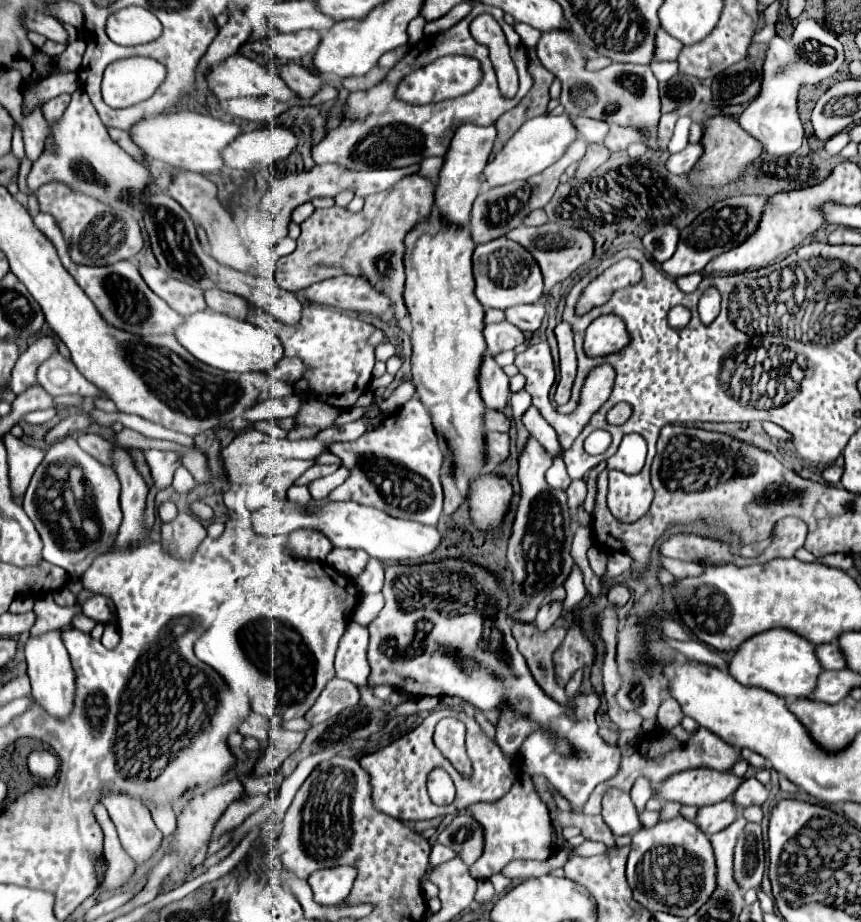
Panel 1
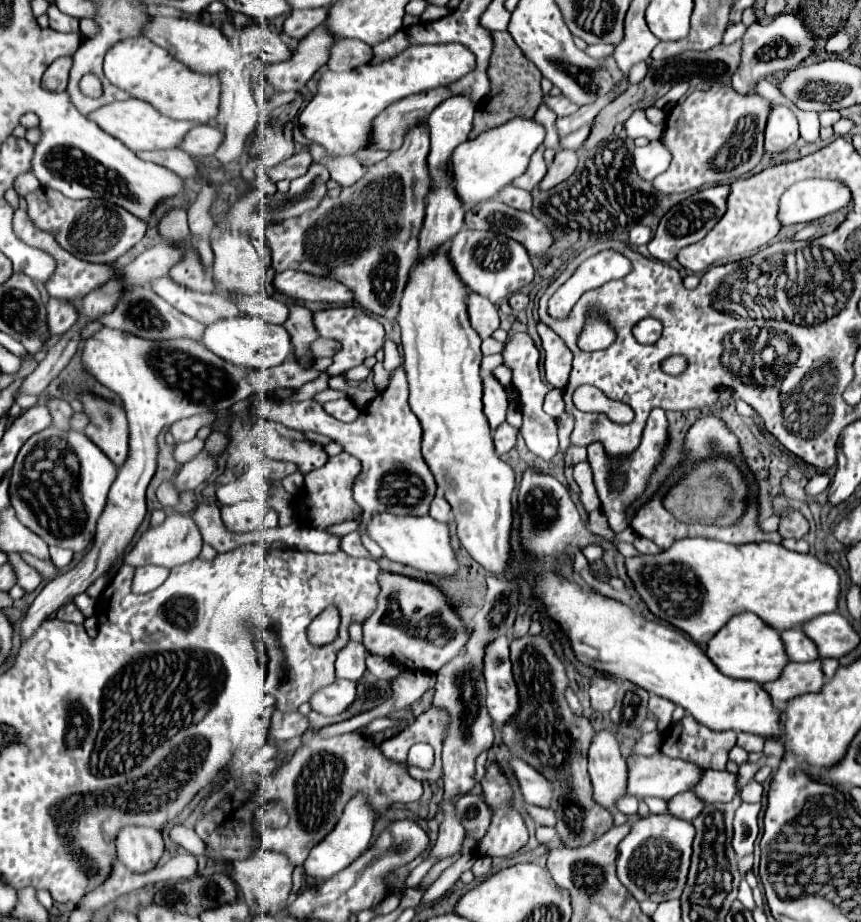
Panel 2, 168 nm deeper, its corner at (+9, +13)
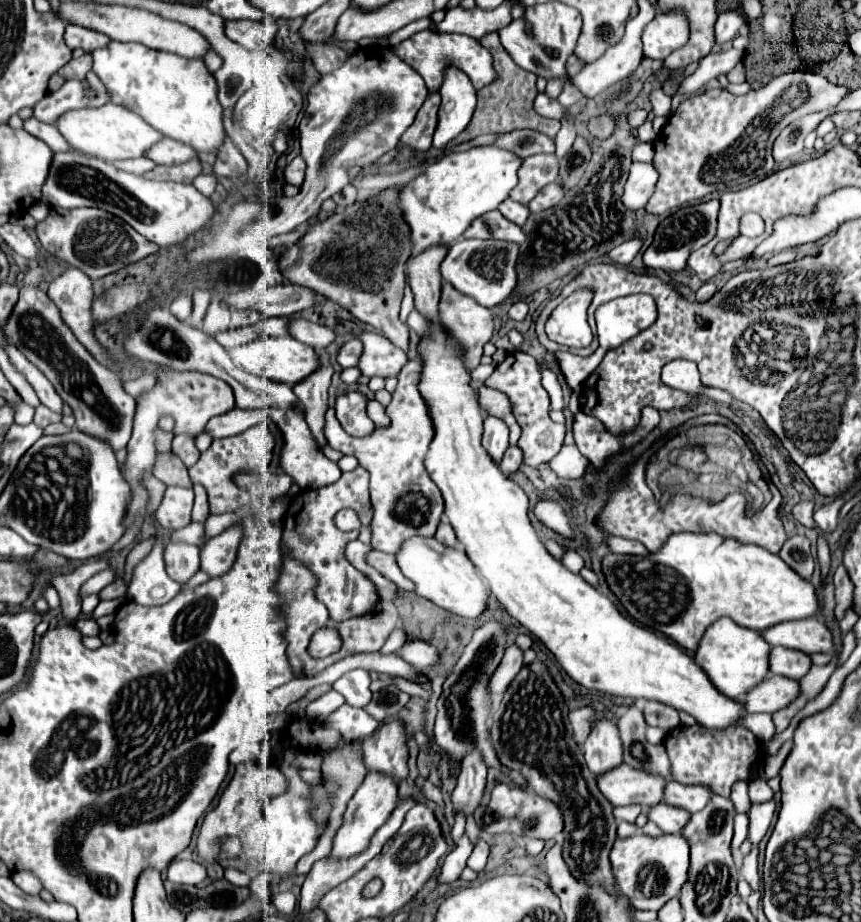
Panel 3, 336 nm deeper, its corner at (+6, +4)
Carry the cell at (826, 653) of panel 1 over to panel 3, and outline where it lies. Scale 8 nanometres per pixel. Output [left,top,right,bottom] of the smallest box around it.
[770,647,812,679]

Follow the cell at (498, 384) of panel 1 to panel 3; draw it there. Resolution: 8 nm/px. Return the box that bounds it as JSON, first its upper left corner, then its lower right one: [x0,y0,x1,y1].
[482,415,508,463]

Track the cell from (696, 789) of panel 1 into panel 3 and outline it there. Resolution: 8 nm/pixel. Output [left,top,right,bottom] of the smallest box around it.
[598,763,668,807]

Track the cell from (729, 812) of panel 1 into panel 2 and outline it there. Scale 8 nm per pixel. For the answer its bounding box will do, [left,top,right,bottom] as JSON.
[667,790,703,822]

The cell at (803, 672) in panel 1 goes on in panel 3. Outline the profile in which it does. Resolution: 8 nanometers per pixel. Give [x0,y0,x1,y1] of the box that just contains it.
[694,617,772,699]

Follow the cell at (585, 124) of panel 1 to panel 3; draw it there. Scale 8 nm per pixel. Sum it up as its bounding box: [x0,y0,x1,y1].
[534,93,568,121]

